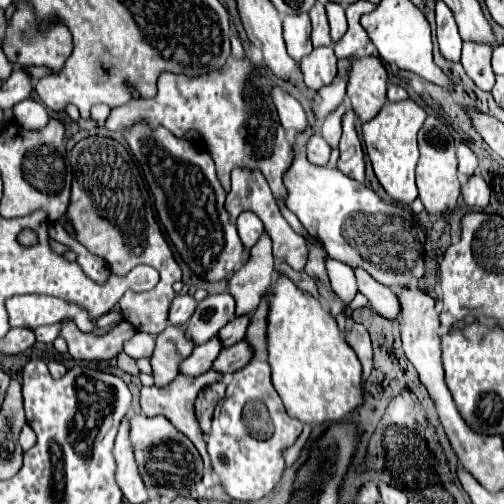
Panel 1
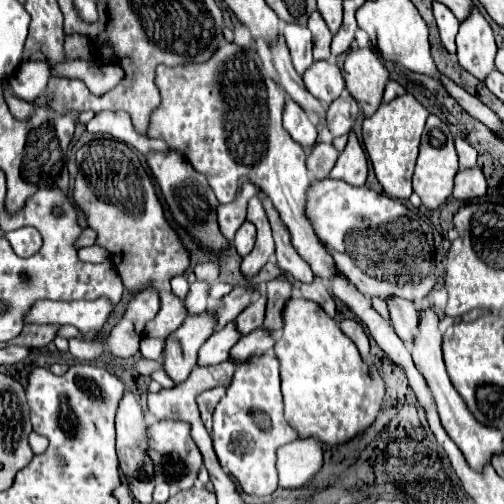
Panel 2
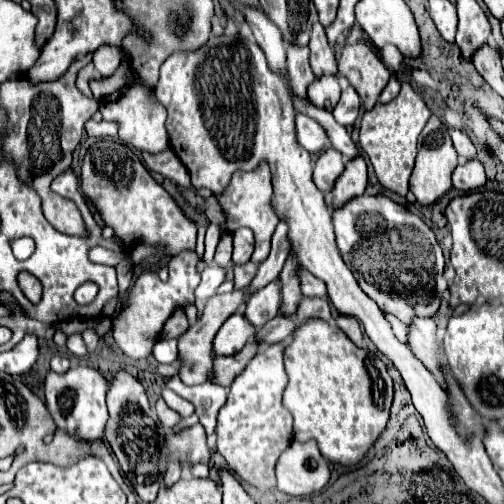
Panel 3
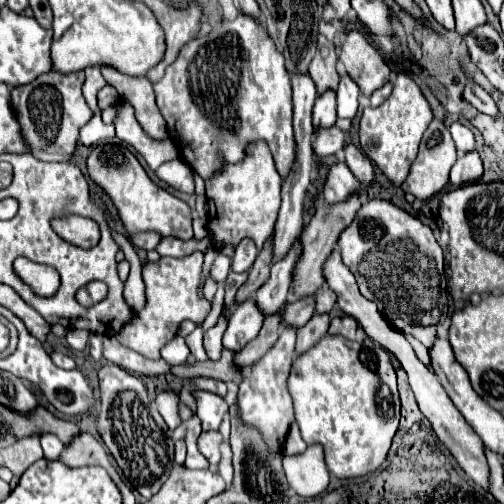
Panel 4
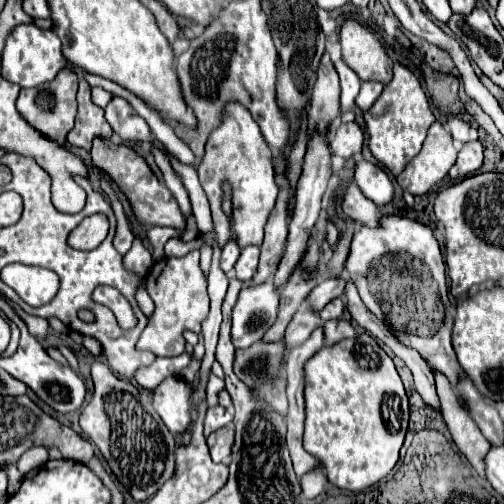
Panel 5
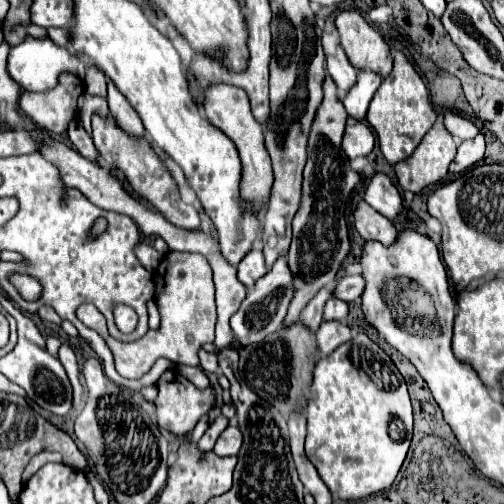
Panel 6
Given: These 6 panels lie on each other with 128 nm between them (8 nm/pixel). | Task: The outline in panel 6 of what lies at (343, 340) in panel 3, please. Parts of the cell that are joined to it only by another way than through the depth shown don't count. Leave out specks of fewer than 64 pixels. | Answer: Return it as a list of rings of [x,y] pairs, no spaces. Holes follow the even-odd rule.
[[[356,334],[350,342],[338,346],[330,356],[322,358],[316,368],[314,368],[314,382],[310,386],[310,394],[308,394],[308,408],[306,408],[306,416],[308,416],[308,436],[306,436],[306,456],[312,460],[312,464],[316,464],[320,478],[324,480],[324,484],[328,486],[328,490],[332,492],[332,496],[340,498],[340,500],[360,500],[366,498],[370,494],[388,490],[394,484],[394,478],[398,476],[406,454],[411,444],[413,435],[413,408],[411,399],[406,388],[406,382],[403,381],[402,374],[398,371],[390,356],[376,344],[372,342],[366,334]],[[374,372],[378,376],[384,374],[398,375],[400,380],[394,380],[394,376],[384,376],[384,380],[380,382],[382,386],[390,386],[396,388],[394,390],[385,390],[378,388],[376,380],[372,380]],[[401,419],[408,428],[410,434],[410,442],[394,442],[388,434],[388,424],[392,420]]]

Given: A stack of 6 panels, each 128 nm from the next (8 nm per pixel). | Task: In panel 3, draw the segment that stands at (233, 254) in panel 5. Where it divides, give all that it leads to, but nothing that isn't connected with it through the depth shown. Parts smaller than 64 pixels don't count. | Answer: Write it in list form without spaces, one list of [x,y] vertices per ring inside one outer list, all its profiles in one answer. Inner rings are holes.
[[[216,264],[204,268],[204,270],[202,270],[202,282],[200,282],[200,286],[196,288],[196,300],[198,300],[198,302],[204,302],[204,300],[208,300],[210,296],[214,296],[216,290],[218,290],[218,286],[220,286],[224,280],[226,280],[226,270],[224,270],[224,268],[220,268],[220,266],[216,266]]]

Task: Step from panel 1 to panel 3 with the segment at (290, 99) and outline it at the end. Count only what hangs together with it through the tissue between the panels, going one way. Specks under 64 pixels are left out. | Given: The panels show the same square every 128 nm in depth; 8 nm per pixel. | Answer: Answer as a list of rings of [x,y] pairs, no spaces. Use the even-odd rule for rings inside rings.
[[[296,114],[296,136],[300,146],[304,146],[310,154],[316,154],[328,148],[328,134],[310,116]]]

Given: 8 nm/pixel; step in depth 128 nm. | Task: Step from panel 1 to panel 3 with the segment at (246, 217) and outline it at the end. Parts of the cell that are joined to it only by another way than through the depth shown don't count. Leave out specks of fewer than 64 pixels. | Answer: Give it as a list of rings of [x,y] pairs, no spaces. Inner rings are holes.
[[[240,228],[232,234],[234,238],[234,256],[232,262],[234,264],[246,264],[252,258],[254,252],[254,234],[248,228]]]

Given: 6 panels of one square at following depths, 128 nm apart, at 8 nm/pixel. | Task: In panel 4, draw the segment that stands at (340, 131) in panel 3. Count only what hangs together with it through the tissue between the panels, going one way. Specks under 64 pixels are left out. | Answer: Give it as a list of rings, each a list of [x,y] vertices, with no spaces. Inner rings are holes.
[[[348,144],[344,150],[344,158],[348,168],[352,170],[352,174],[358,178],[358,182],[368,188],[376,182],[376,174],[374,174],[374,166],[372,160],[368,156],[364,156],[354,144]]]

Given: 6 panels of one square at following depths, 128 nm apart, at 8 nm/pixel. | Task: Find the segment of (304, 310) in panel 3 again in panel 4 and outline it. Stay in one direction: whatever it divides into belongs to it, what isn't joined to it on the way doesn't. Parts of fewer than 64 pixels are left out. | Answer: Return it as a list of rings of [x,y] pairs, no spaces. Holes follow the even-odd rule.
[[[314,314],[312,320],[298,330],[296,354],[306,352],[306,348],[310,348],[312,344],[316,344],[316,340],[324,338],[326,332],[328,332],[328,326],[330,326],[330,316],[328,314],[324,314],[324,316],[322,314]]]

